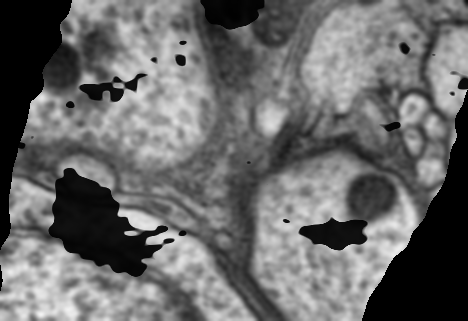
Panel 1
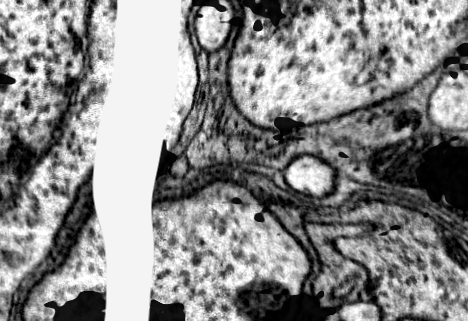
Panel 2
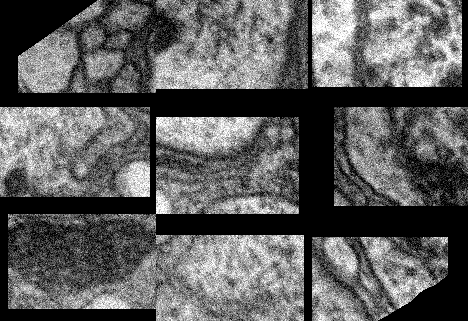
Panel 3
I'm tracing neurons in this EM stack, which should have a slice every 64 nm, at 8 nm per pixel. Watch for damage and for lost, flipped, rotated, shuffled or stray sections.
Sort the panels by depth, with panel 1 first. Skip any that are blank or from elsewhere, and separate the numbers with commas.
1, 2, 3

